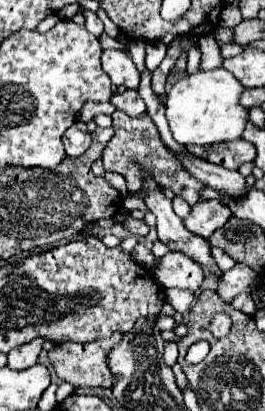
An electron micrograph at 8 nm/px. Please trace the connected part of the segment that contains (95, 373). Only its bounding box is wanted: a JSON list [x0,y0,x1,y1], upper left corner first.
[48,336,118,388]

